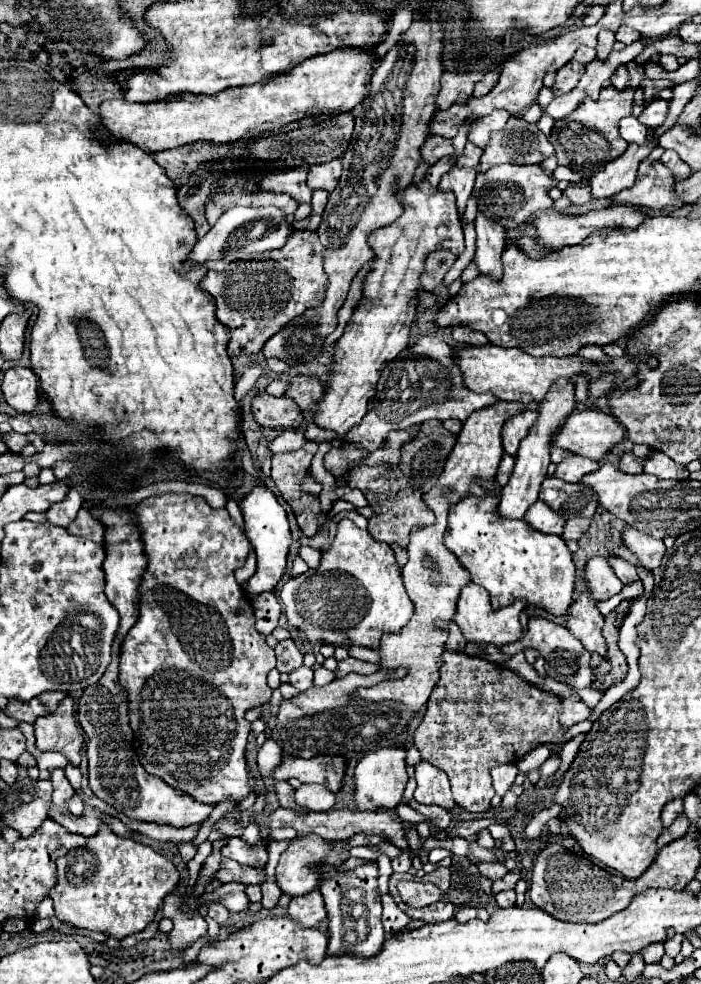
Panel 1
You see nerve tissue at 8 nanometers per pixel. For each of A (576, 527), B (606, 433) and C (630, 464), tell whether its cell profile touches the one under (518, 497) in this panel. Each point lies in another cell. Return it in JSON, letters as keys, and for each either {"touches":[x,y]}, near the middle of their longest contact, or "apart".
{"A":"apart","B":{"touches":[560,429]},"C":"apart"}

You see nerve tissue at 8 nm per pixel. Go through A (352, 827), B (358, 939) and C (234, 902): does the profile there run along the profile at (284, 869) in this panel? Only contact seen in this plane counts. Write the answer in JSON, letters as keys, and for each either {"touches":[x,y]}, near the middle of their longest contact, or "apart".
{"A":{"touches":[315,835]},"B":{"touches":[318,873]},"C":"apart"}

